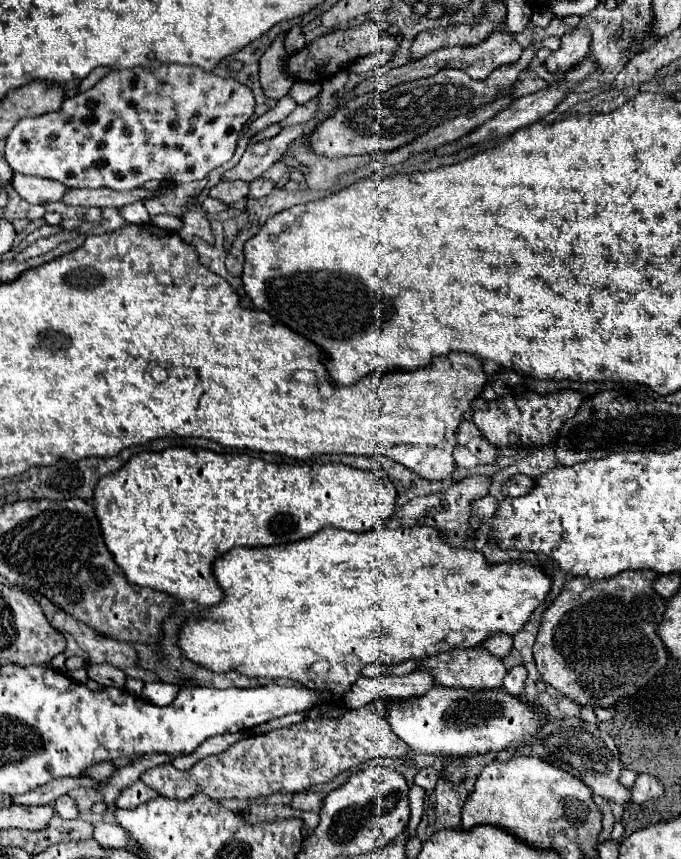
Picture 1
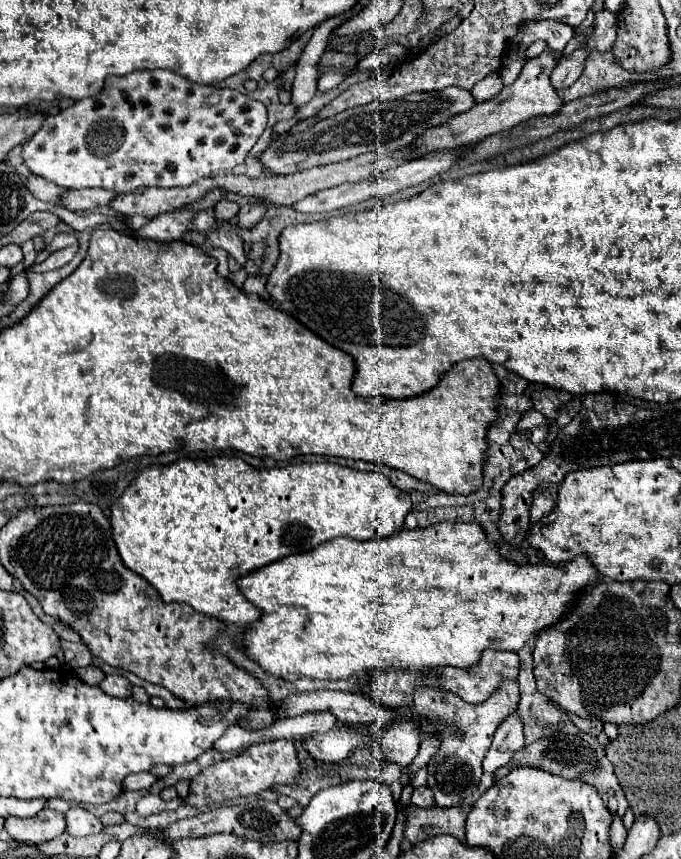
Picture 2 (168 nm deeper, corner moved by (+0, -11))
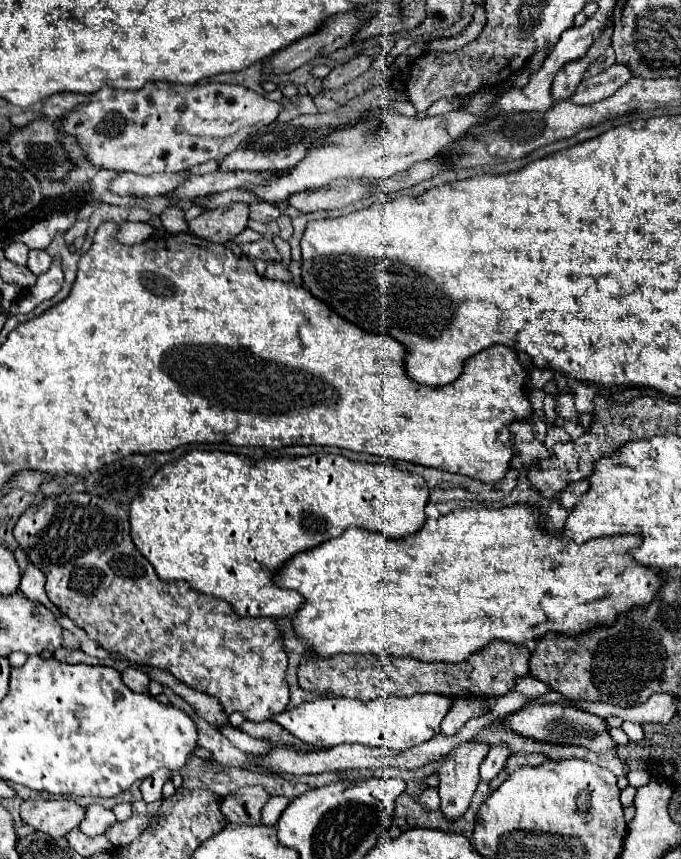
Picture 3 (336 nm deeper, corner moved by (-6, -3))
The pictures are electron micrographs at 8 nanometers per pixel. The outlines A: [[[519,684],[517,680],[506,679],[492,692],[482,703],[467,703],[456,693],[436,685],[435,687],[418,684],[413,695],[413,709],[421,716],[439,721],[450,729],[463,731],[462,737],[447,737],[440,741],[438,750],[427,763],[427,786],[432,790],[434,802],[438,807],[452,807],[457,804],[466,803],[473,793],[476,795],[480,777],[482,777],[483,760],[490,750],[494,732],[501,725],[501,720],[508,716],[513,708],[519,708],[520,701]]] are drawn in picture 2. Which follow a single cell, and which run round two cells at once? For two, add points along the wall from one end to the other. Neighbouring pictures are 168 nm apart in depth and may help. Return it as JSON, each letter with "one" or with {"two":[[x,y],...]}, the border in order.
{"A":"one"}

